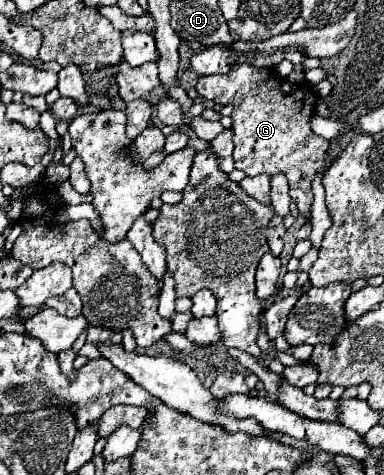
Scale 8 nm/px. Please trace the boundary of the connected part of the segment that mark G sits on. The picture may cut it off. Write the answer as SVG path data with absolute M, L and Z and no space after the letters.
M238 63L228 71L228 75L208 75L200 77L196 83L200 97L212 99L220 105L232 105L234 119L234 163L248 177L266 173L276 175L284 173L290 183L290 197L294 199L302 217L310 219L312 209L312 189L310 183L316 171L324 165L326 151L330 143L318 137L310 129L310 119L318 97L310 85L290 83L288 79L278 77L272 69L256 69L246 63Z

